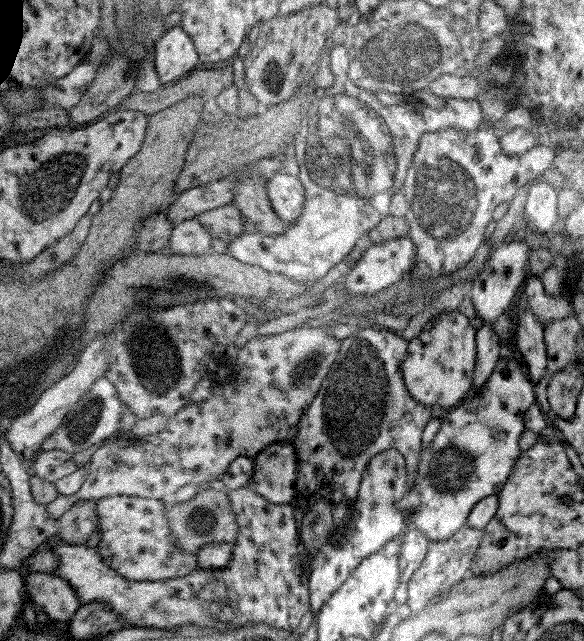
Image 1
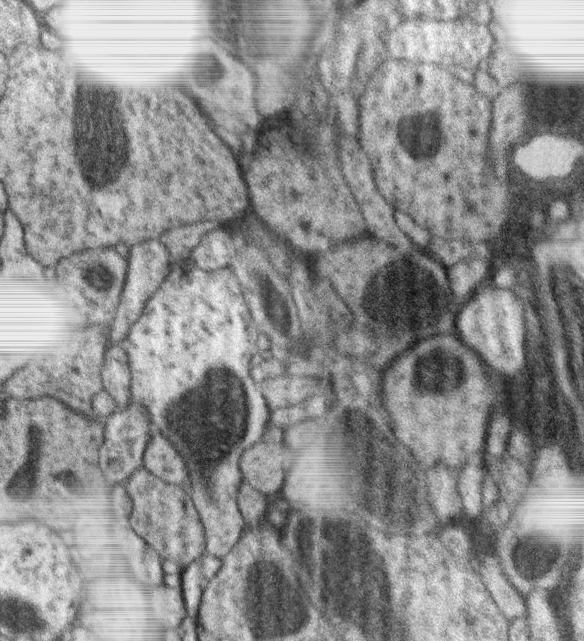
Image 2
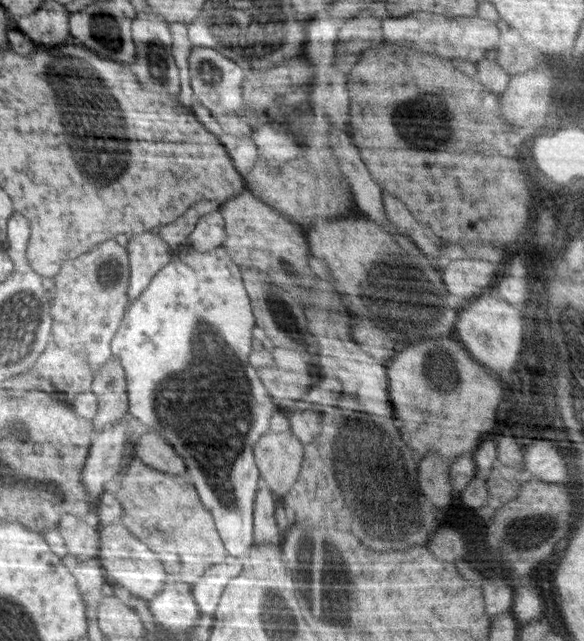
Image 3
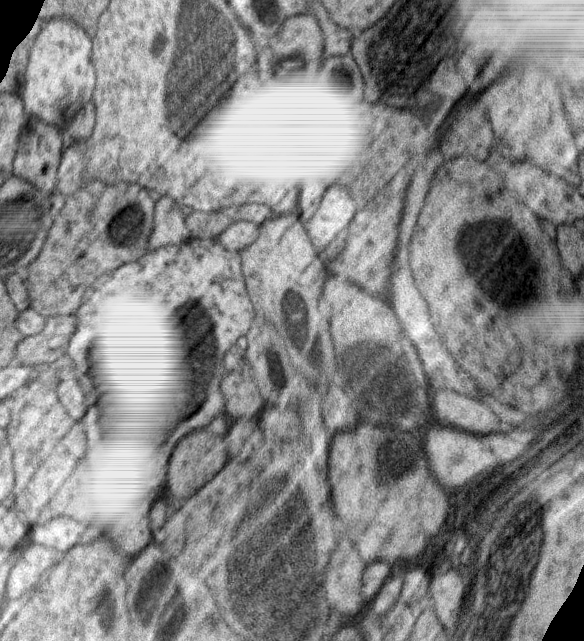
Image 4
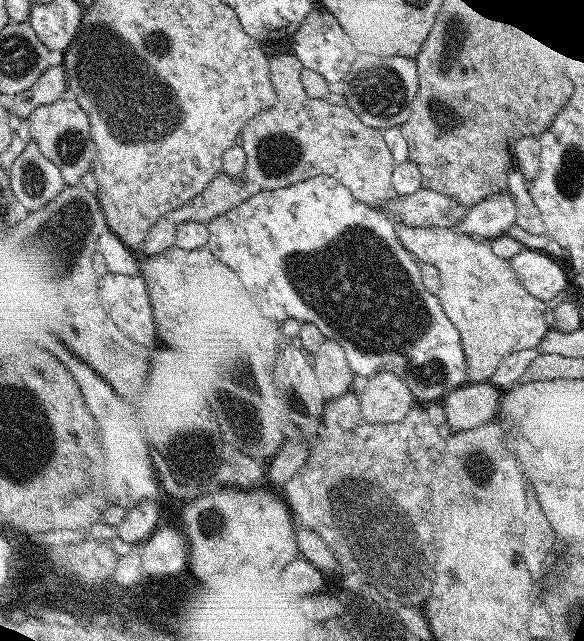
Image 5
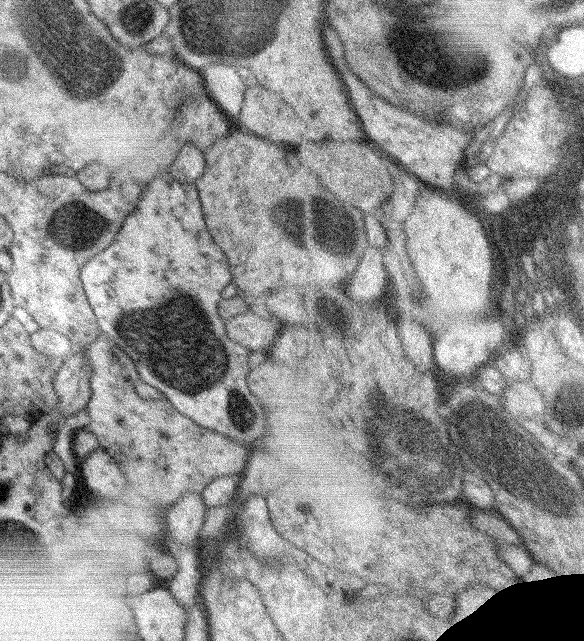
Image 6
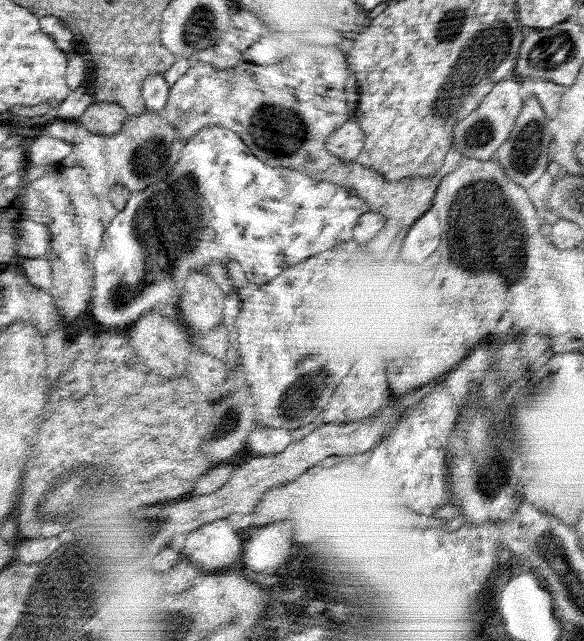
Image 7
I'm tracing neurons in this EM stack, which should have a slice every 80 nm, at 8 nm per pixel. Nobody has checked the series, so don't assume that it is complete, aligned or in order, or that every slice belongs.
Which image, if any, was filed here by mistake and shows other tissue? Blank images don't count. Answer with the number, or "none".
1

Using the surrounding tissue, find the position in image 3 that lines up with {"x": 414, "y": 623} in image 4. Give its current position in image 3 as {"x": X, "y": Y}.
{"x": 525, "y": 483}

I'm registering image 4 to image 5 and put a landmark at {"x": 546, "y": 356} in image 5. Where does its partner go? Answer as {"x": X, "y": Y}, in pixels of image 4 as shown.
{"x": 40, "y": 544}

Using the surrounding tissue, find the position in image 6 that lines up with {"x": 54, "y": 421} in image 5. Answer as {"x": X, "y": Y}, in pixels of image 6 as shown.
{"x": 401, "y": 83}

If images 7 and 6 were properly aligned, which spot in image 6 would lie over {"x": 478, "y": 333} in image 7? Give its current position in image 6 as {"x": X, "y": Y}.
{"x": 327, "y": 51}

